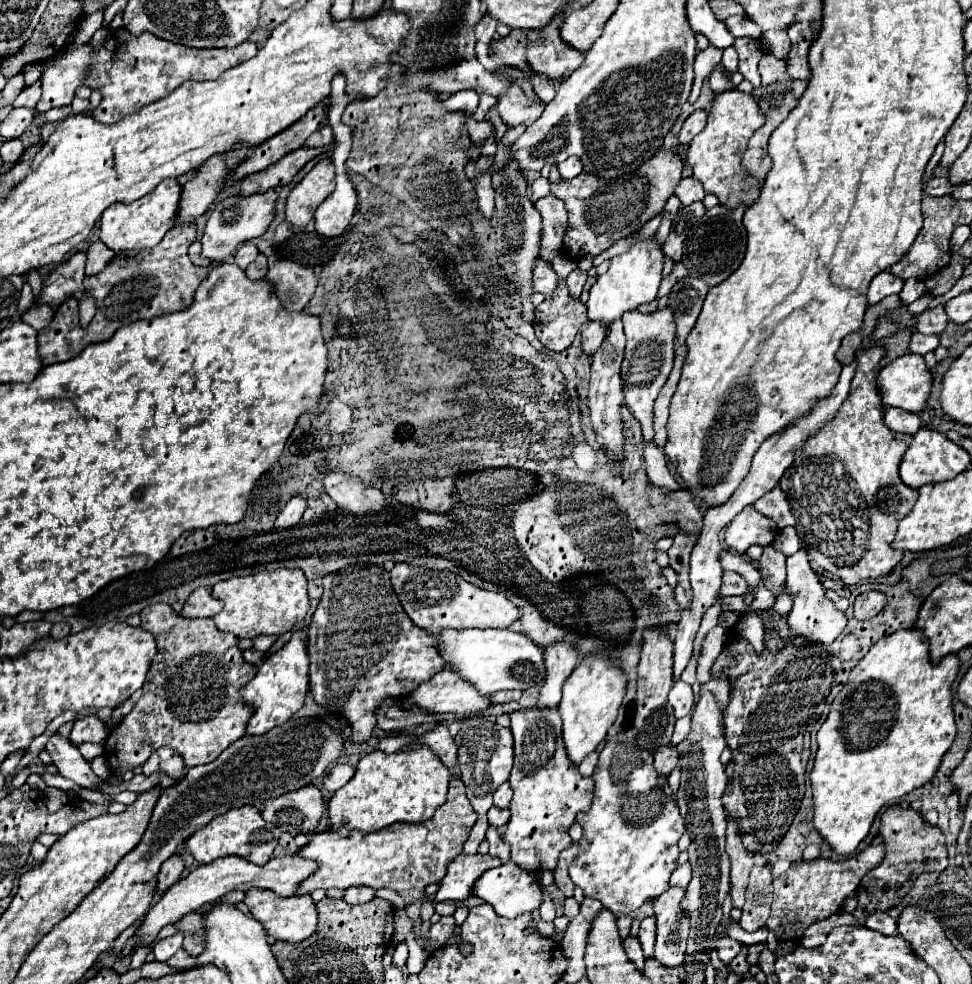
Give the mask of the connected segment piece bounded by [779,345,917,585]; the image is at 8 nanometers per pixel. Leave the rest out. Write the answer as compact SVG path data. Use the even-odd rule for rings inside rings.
M883 345L861 347L855 353L857 369L851 381L851 393L827 425L823 425L815 435L809 435L807 443L795 453L795 459L779 481L779 487L787 495L791 513L797 519L797 535L807 545L807 555L827 573L843 579L845 585L859 585L867 579L891 575L891 571L901 563L903 553L891 549L897 533L897 523L909 515L917 501L917 491L907 487L899 477L901 455L907 451L903 441L893 437L893 431L885 427L883 403L877 395L877 371L885 357Z

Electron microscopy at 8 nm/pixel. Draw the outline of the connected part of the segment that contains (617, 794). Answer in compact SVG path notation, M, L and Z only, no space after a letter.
M619 735L609 739L599 753L599 763L593 773L593 805L589 811L577 815L577 823L583 827L583 837L579 839L579 853L575 861L569 865L569 877L585 891L585 897L599 899L603 907L611 909L615 915L629 915L645 901L655 899L669 887L669 877L677 869L677 841L685 833L685 823L669 789L667 777L657 775L653 767L653 753L645 747L639 747L637 741L621 741L623 739Z

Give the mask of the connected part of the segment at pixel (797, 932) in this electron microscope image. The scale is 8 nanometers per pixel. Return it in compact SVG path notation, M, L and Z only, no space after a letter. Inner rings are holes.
M869 845L857 857L849 857L843 861L831 861L831 859L813 859L813 861L797 861L793 863L781 877L773 881L773 903L771 903L771 917L767 921L767 927L777 935L779 941L785 939L801 939L805 929L817 921L823 921L835 913L841 911L843 901L847 895L851 895L863 875L877 867L883 861L885 845Z

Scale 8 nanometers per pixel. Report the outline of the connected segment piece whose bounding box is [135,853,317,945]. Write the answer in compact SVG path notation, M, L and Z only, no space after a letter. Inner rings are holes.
M283 855L283 857L273 857L267 865L257 867L255 863L249 863L247 859L241 857L221 857L215 859L209 865L201 865L195 871L191 871L187 875L187 879L177 881L175 885L169 887L169 891L161 897L161 901L147 913L143 925L137 929L135 937L145 939L143 945L151 945L157 937L157 933L169 925L169 923L177 923L185 913L189 911L197 911L201 905L205 903L213 903L217 899L221 899L223 895L227 895L229 891L249 891L253 887L257 889L269 889L275 891L281 897L293 897L297 893L297 887L317 869L317 863L313 863L311 859L301 859L301 855Z

